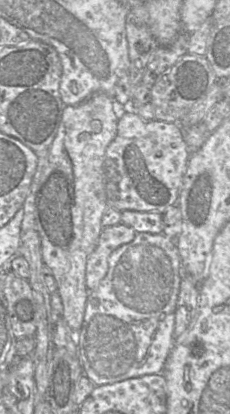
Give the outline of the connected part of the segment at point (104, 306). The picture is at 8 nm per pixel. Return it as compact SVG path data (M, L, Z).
M137 232L130 243L120 246L110 255L108 265L108 272L99 286L89 291L83 323L76 333L77 358L84 376L94 385L162 373L175 341L175 310L184 276L175 239L164 234Z

